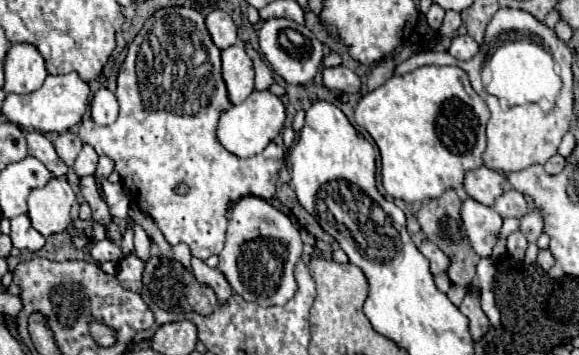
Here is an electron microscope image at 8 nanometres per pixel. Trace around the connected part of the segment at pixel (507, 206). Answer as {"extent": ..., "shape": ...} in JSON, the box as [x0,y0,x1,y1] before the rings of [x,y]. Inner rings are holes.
{"extent":[492,188,528,218],"shape":[[[506,188],[502,196],[496,198],[492,206],[502,218],[522,218],[528,212],[528,204],[524,194],[516,192],[514,188]]]}

